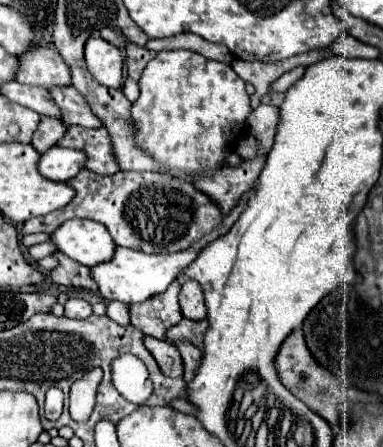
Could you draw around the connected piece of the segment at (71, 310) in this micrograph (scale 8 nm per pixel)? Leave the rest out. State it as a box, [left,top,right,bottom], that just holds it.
[64,298,92,318]

